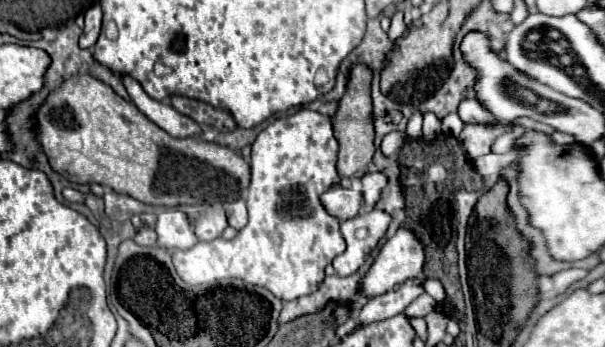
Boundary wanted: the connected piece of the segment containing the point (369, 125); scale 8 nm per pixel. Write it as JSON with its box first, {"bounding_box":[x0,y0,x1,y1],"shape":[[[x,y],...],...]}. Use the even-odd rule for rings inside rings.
{"bounding_box":[332,65,374,177],"shape":[[[352,65],[350,79],[346,85],[346,93],[338,103],[338,111],[332,117],[334,137],[340,145],[338,151],[338,175],[340,177],[362,177],[368,171],[374,147],[374,121],[372,121],[372,99],[370,99],[370,79],[372,71],[366,65]]]}

